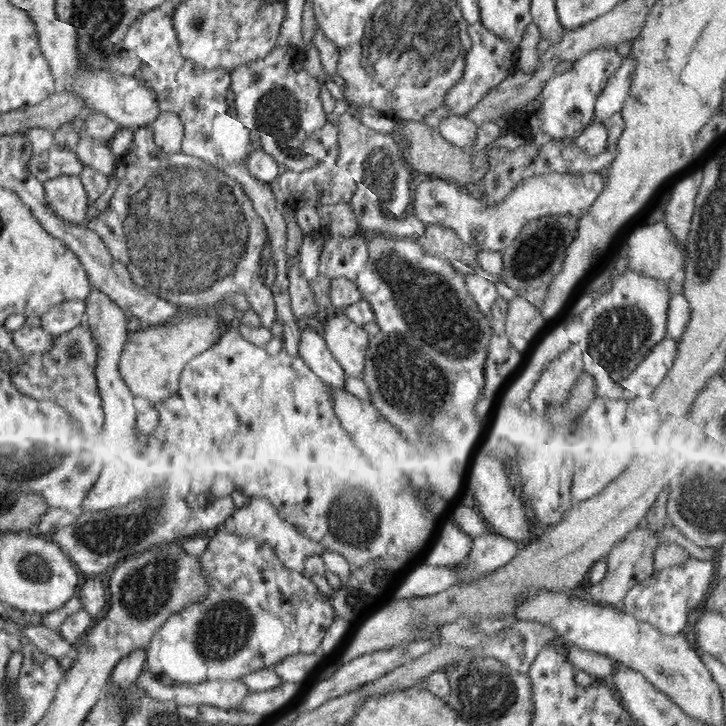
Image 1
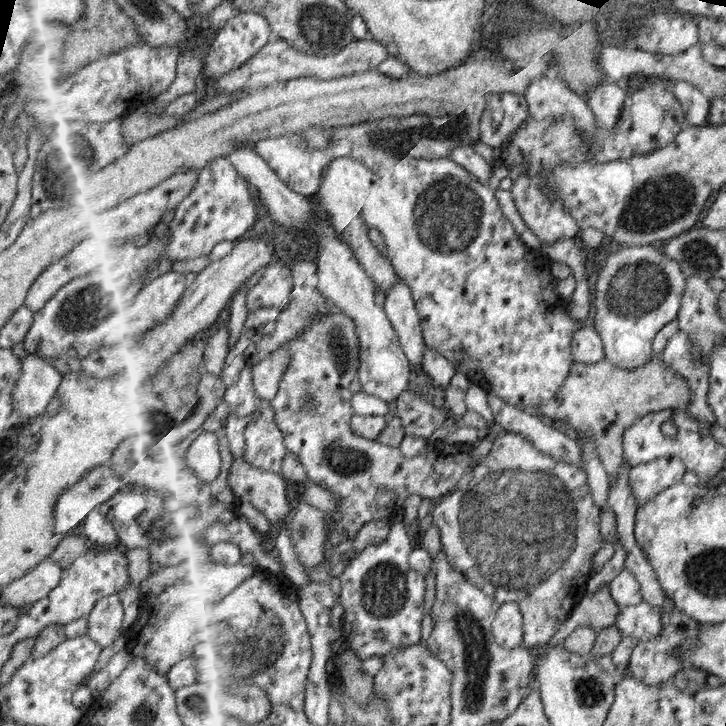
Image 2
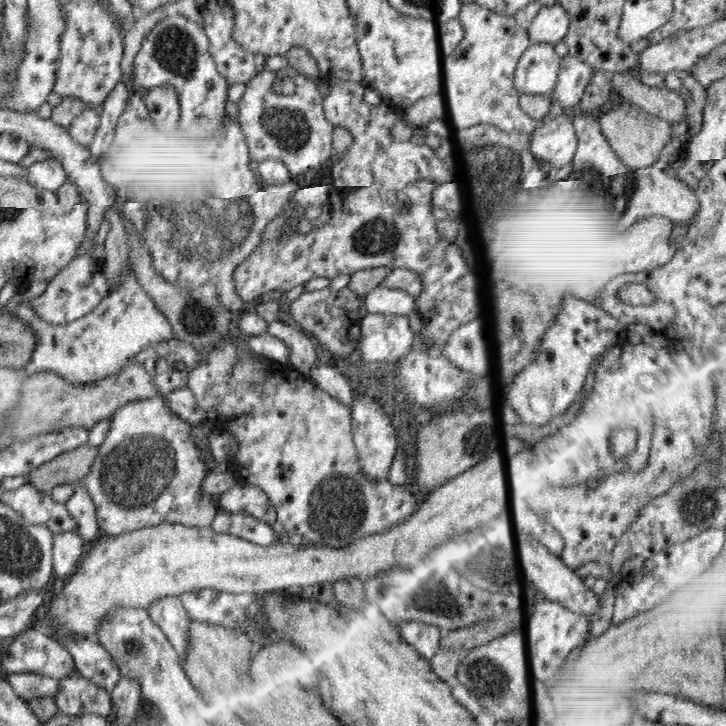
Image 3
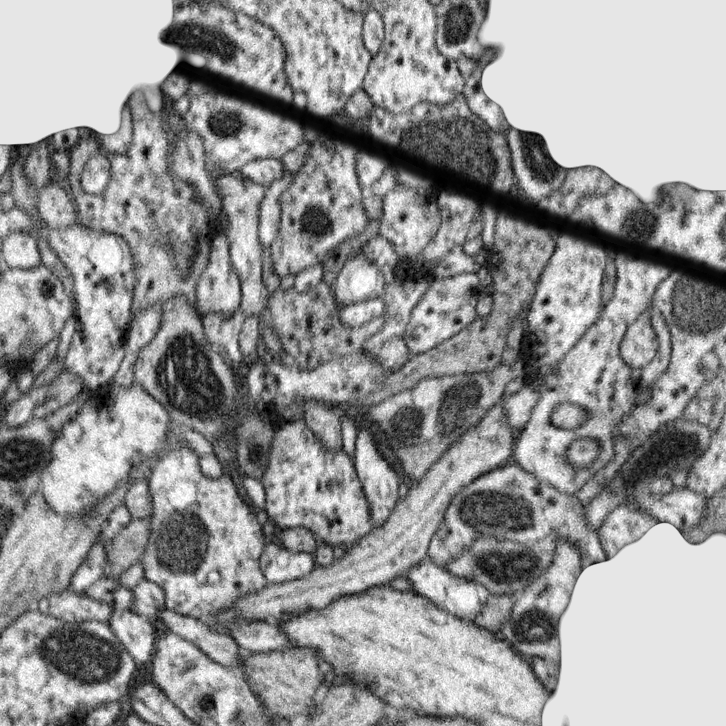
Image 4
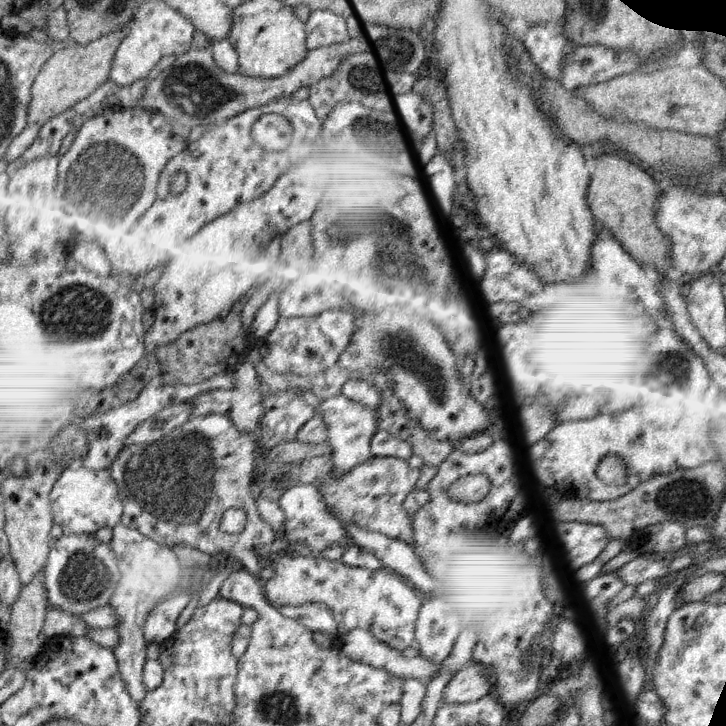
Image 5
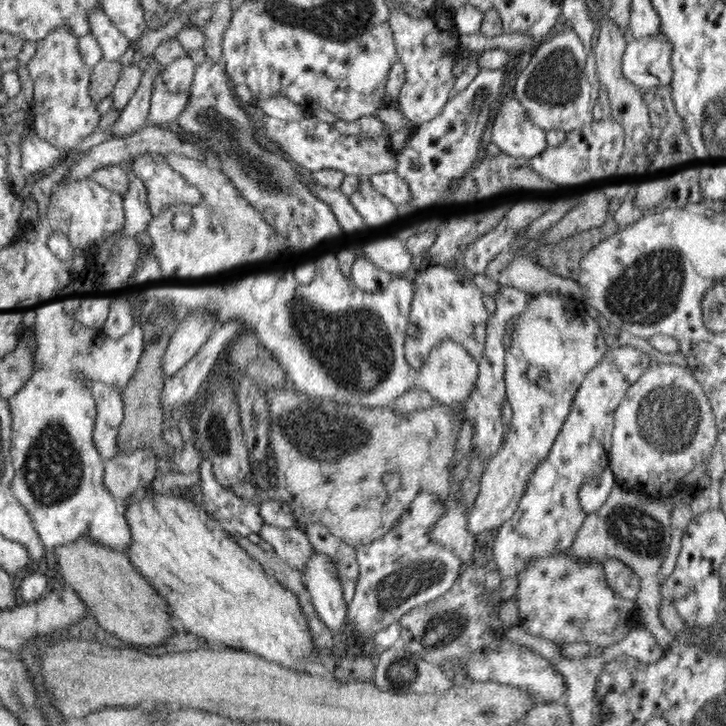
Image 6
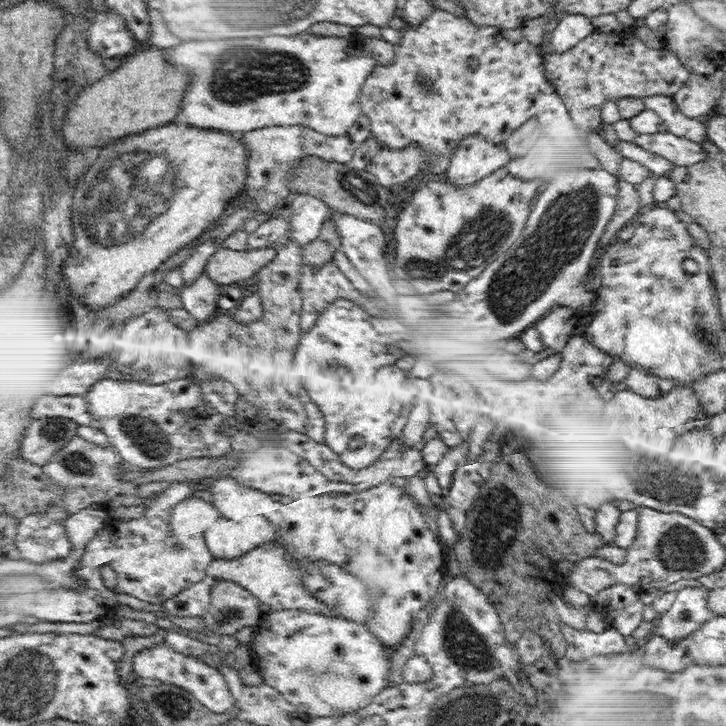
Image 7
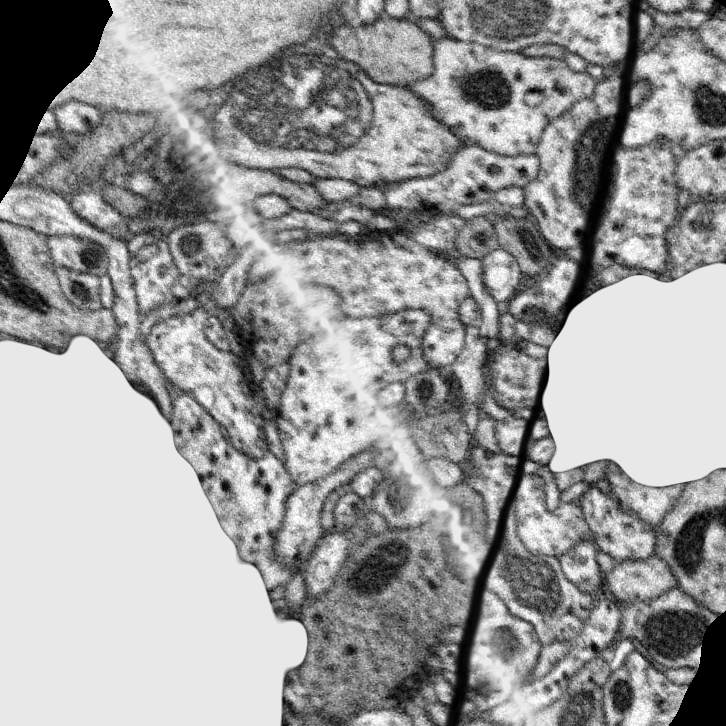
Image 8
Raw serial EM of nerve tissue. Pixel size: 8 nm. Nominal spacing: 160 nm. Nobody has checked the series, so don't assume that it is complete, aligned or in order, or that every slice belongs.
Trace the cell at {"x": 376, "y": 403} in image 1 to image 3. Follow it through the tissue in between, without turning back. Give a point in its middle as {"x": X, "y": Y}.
{"x": 383, "y": 217}

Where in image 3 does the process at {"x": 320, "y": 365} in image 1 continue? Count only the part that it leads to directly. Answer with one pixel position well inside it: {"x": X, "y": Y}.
{"x": 375, "y": 437}

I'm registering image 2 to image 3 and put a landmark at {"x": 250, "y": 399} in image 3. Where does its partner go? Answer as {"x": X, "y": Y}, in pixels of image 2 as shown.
{"x": 510, "y": 336}

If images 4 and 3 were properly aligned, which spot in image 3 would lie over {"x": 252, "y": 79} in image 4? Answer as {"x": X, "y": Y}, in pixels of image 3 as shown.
{"x": 335, "y": 46}

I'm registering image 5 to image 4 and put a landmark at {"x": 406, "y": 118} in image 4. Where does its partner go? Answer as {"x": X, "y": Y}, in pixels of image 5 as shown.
{"x": 172, "y": 545}

